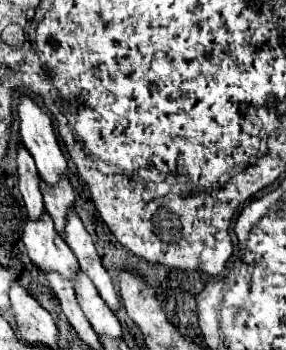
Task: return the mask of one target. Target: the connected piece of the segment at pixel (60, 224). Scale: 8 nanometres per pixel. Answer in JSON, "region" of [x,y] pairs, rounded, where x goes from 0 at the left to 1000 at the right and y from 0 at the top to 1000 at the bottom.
{"region":[[[210,517],[210,529],[196,529],[196,540],[182,540],[147,523],[140,540],[154,557],[154,591],[161,591],[168,614],[182,620],[196,660],[210,666],[217,683],[231,683],[231,666],[224,666],[231,626],[238,626],[238,609],[266,591],[266,557],[259,557],[252,529],[238,517]]]}

